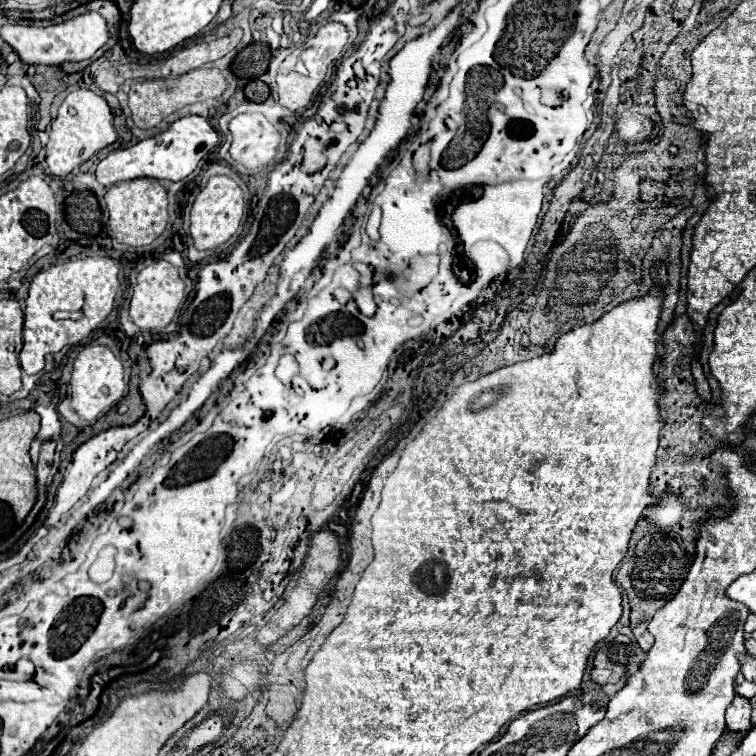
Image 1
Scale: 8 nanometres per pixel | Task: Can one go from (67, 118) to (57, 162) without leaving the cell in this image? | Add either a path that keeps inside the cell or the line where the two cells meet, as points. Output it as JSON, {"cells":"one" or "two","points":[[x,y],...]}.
{"cells":"one","points":[[61,155]]}

